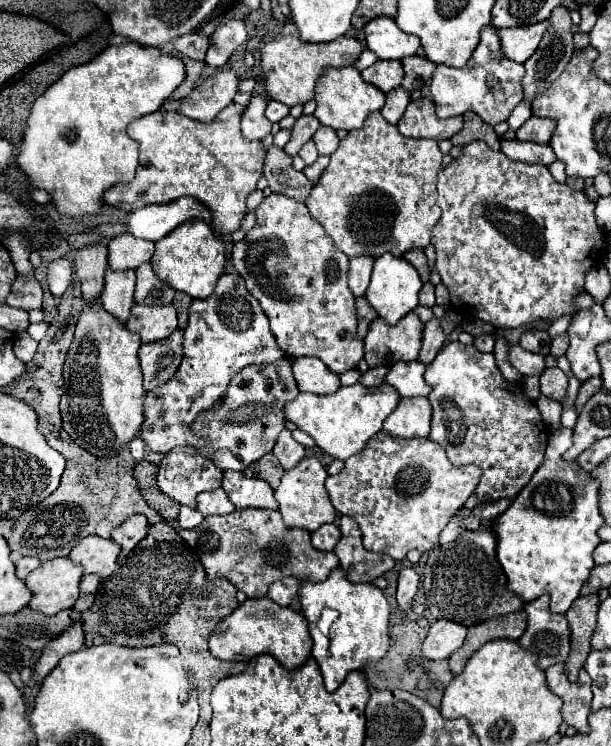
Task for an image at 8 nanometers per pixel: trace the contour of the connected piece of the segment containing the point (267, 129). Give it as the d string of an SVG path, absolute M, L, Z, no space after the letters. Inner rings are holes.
M253 97L241 119L241 131L247 141L263 141L271 133L271 123L265 119L267 97Z

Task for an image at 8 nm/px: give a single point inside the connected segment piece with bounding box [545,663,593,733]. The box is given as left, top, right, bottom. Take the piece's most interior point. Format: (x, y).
(576, 696)

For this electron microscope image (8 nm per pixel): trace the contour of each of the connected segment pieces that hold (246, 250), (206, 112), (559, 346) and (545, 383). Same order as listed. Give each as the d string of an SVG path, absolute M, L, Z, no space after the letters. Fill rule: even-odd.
M271 193L255 215L255 227L235 245L231 259L269 317L279 349L293 359L317 357L337 375L355 369L363 359L363 341L357 337L355 297L347 287L349 259L333 247L321 223L297 199Z
M221 71L203 81L203 85L197 85L185 99L181 99L181 105L177 113L191 117L201 123L213 121L229 103L233 103L233 97L237 93L239 79L235 71Z
M557 335L555 339L551 339L551 355L553 357L565 355L567 347L569 347L569 337L567 335Z
M553 367L553 369L545 369L541 373L541 393L547 395L549 399L553 401L561 401L567 393L567 375L559 369L559 367Z

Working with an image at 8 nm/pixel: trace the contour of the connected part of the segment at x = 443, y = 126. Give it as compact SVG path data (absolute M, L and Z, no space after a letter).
M417 99L411 101L397 123L397 129L415 139L433 139L443 141L451 139L455 133L459 133L463 127L463 117L451 117L451 119L437 119L435 117L435 105L429 99Z

